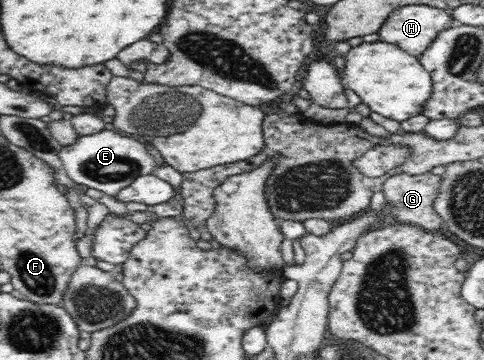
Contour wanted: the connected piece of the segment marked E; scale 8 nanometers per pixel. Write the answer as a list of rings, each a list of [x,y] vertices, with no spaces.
[[[112,127],[99,133],[79,136],[75,143],[64,145],[59,150],[60,163],[65,175],[75,183],[98,189],[116,199],[117,192],[127,187],[136,177],[153,174],[156,169],[155,157],[148,147],[136,138],[127,137]]]

